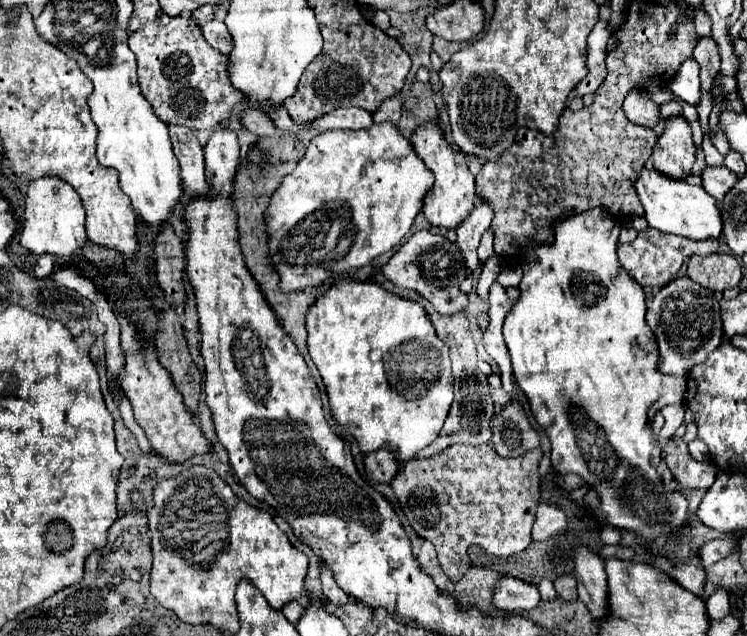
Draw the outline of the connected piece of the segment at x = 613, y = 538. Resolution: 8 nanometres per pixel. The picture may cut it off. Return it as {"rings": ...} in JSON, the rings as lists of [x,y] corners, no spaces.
{"rings":[[[602,526],[600,538],[604,544],[618,544],[620,542],[620,530],[616,530],[612,526]]]}

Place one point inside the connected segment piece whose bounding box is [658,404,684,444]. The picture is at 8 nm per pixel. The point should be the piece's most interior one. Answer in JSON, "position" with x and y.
{"position":[674,414]}

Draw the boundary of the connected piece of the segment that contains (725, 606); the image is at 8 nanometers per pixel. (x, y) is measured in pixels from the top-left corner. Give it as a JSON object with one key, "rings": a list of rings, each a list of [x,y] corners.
{"rings":[[[716,586],[714,594],[706,600],[706,610],[708,616],[714,620],[722,620],[724,616],[730,614],[730,600],[728,600],[728,592],[722,586]]]}

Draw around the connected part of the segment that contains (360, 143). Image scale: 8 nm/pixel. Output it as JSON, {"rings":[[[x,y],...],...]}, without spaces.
{"rings":[[[372,124],[358,132],[328,130],[312,138],[304,158],[274,192],[266,212],[270,258],[280,274],[280,288],[284,292],[298,292],[318,286],[336,276],[354,272],[376,256],[396,248],[422,210],[422,200],[428,190],[432,190],[432,182],[432,172],[414,154],[414,148],[394,124]]]}

